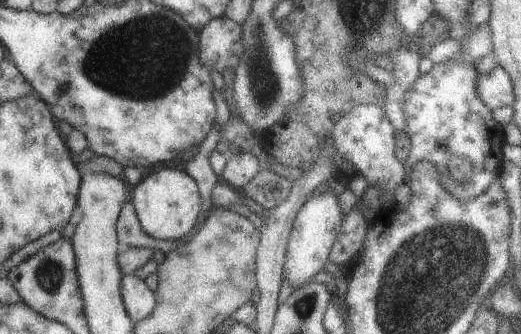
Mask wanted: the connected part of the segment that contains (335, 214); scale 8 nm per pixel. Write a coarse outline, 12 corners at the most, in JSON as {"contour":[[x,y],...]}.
{"contour":[[328,189],[296,212],[282,280],[294,289],[323,270],[343,220]]}

